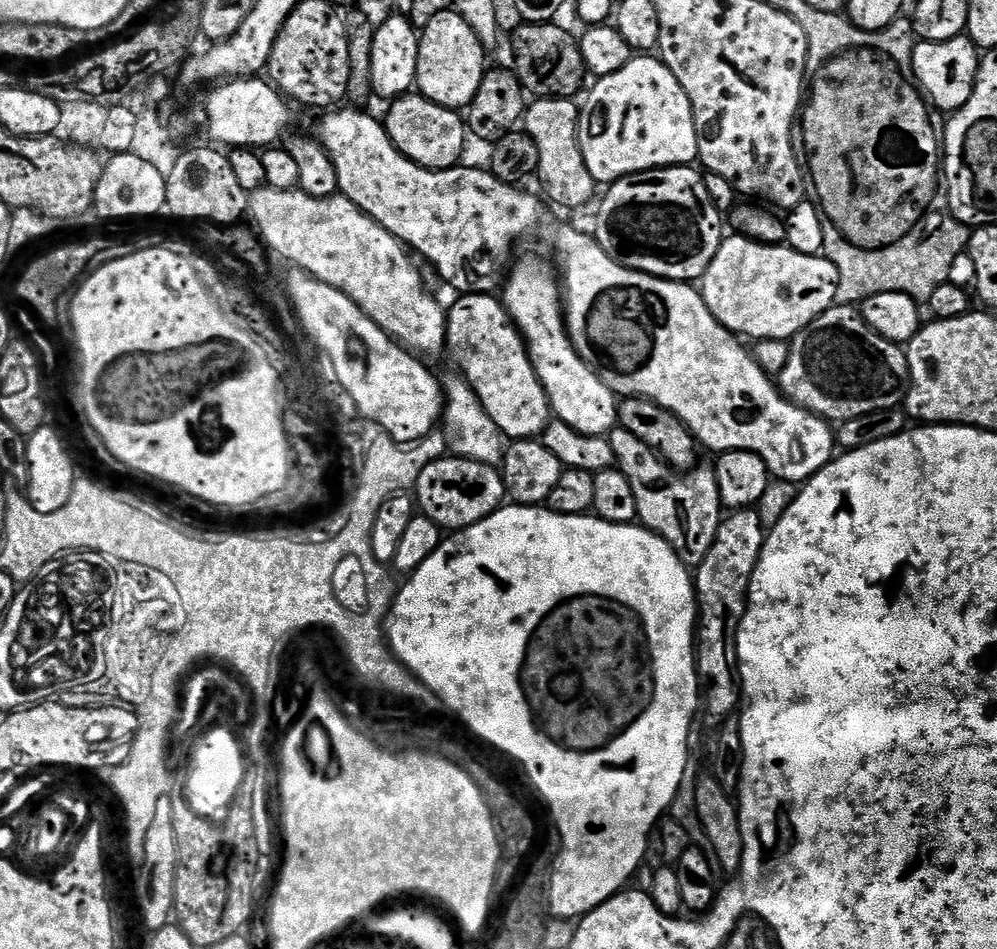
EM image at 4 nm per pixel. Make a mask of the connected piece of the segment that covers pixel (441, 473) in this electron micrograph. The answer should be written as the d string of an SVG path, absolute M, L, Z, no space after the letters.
M445 454L418 474L414 499L419 511L441 530L469 528L494 514L505 503L504 478L499 467Z

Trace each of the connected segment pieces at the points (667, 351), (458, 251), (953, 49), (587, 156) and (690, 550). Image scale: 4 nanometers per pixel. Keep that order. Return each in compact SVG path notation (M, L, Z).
M568 224L562 225L553 234L552 244L556 247L557 258L560 259L558 272L562 277L562 303L566 313L568 337L572 340L574 350L596 371L598 378L610 391L615 392L617 397L652 400L659 408L665 408L673 412L692 431L693 436L696 438L696 443L701 449L709 448L712 454L733 452L734 450L753 452L758 454L758 458L762 458L762 462L766 462L769 473L775 479L788 480L794 485L806 482L815 472L820 472L832 461L838 448L833 425L820 416L814 415L813 412L807 412L806 409L794 403L793 400L788 399L774 383L773 377L767 376L762 370L762 366L758 366L758 362L752 356L751 351L747 347L744 349L740 345L742 343L741 337L715 320L714 315L707 309L701 293L691 283L678 280L663 280L645 272L636 272L633 268L624 268L614 258L610 258L610 254L606 254L606 250L602 250L599 242L589 233L587 236L586 233L579 232L578 229L571 228Z
M344 107L329 111L325 115L329 116L321 122L318 133L318 139L328 151L328 157L336 171L339 195L352 200L354 206L358 206L371 220L394 234L394 238L398 238L417 257L425 256L456 294L495 293L501 283L502 273L510 264L508 255L512 252L512 240L518 239L523 232L534 231L543 222L545 201L539 195L536 197L523 192L523 187L500 181L493 172L484 168L457 166L434 172L431 168L418 166L410 158L403 156L394 142L390 142L388 132L377 117L375 120L362 112L364 110Z
M967 35L955 36L946 42L925 40L917 43L913 50L912 75L933 109L941 108L944 114L951 114L970 100L980 69L980 58L981 53Z
M652 54L633 55L622 70L609 76L601 76L592 89L587 89L588 97L580 108L578 142L586 170L596 179L597 185L607 186L624 176L639 172L649 172L652 168L675 168L688 166L698 157L698 134L694 126L694 114L686 90L674 78L664 61Z
M619 426L610 433L612 449L616 455L615 467L626 474L638 502L638 520L643 527L657 534L678 554L689 569L699 568L710 554L714 538L720 529L722 505L718 494L718 478L715 467L693 466L687 472L677 472L646 446L630 430Z

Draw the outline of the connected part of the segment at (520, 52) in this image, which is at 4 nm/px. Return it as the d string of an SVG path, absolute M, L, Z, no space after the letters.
M556 22L521 23L512 36L512 56L516 59L514 71L525 93L536 98L572 98L580 87L585 87L586 69L580 41L558 25Z

